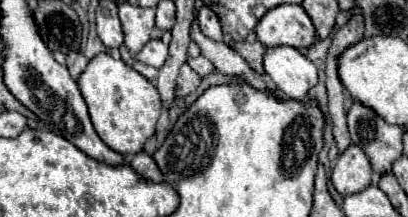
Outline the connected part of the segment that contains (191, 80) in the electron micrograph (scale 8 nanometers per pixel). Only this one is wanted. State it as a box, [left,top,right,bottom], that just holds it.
[176,63,202,97]

